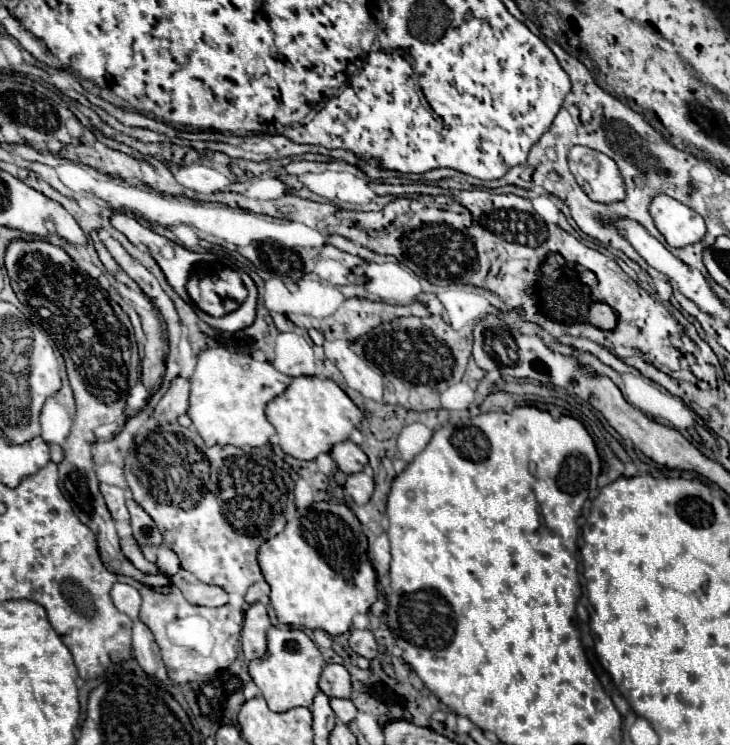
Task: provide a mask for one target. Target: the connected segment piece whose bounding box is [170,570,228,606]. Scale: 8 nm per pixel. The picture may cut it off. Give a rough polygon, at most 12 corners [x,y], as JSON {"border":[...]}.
{"border":[[186,570],[170,582],[196,606],[224,606],[228,594],[222,588],[202,584]]}

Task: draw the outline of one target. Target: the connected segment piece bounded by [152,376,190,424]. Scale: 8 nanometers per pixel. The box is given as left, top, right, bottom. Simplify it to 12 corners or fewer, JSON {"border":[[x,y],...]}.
{"border":[[176,378],[154,408],[158,424],[188,410],[190,382]]}

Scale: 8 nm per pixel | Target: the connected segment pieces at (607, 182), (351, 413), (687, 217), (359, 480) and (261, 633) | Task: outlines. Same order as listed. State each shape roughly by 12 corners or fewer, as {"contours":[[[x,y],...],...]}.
{"contours":[[[572,146],[568,166],[590,200],[622,200],[622,174],[606,154]],[[294,378],[266,406],[280,448],[314,460],[364,414],[332,380]],[[666,194],[648,212],[670,246],[702,240],[704,218]],[[368,464],[346,478],[344,492],[356,504],[373,494],[374,472]],[[256,602],[246,610],[242,652],[248,660],[266,654],[270,618]]]}

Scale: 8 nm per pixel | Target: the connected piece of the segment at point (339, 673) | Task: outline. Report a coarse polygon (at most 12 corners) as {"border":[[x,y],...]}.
{"border":[[324,664],[320,690],[350,698],[350,674],[342,664]]}

